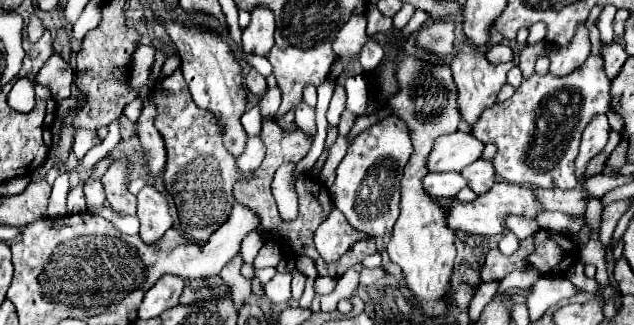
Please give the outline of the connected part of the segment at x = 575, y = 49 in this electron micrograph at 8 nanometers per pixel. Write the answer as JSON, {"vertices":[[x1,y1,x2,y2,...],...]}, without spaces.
{"vertices":[[583,22,579,30,575,32,575,38,571,38,571,46,555,46,549,52,551,58,551,74,565,76,571,74,571,70,579,68,583,60,587,60,591,52,591,40,589,40,589,28]]}

